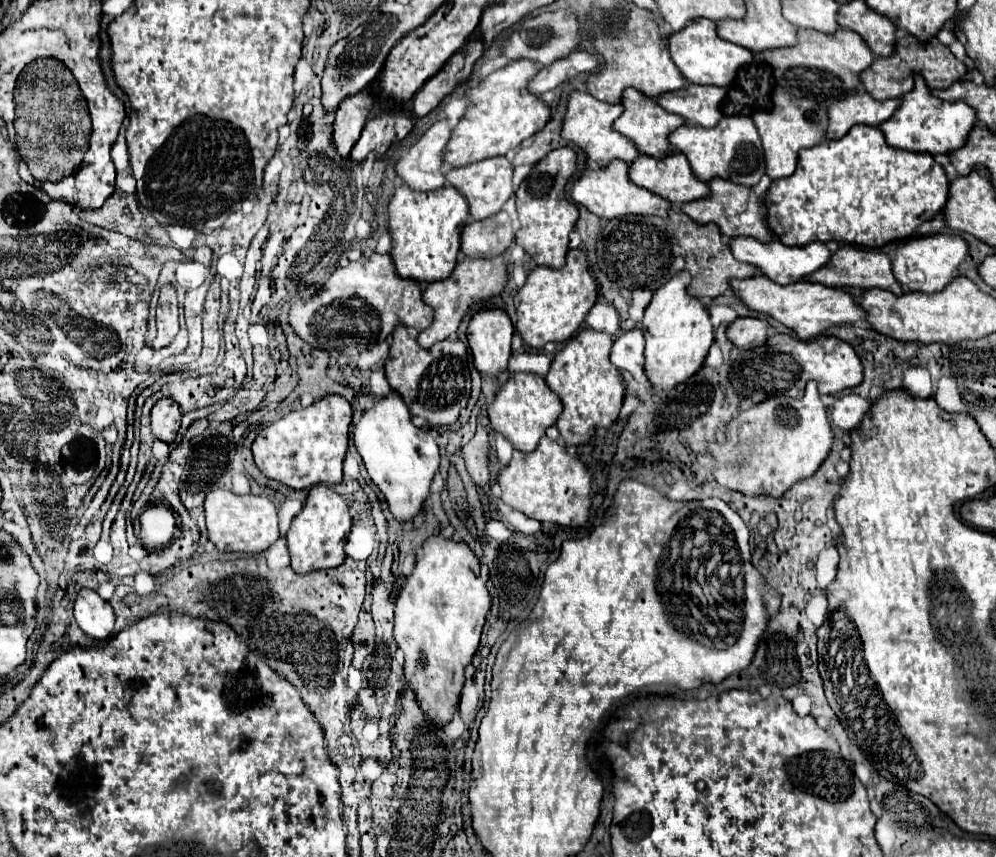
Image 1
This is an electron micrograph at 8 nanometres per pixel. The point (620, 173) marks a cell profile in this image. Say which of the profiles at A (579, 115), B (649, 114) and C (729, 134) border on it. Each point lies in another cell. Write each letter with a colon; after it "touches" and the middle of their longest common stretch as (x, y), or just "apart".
A: touches (614, 160)
B: apart
C: apart

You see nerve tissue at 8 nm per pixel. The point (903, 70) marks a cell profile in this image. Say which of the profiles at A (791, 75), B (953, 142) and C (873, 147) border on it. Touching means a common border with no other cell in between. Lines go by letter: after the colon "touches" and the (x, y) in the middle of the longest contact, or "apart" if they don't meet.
A: touches (865, 69)
B: touches (913, 83)
C: apart

